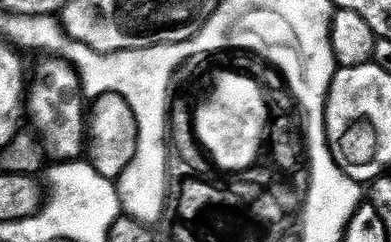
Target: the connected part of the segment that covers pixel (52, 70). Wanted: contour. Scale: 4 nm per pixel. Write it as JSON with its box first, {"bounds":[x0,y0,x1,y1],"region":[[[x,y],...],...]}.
{"bounds":[28,56,86,163],"region":[[[57,56],[41,64],[28,94],[28,110],[32,113],[34,130],[42,143],[43,153],[49,159],[52,157],[53,163],[75,162],[85,153],[86,98],[82,93],[80,75],[71,62]]]}

